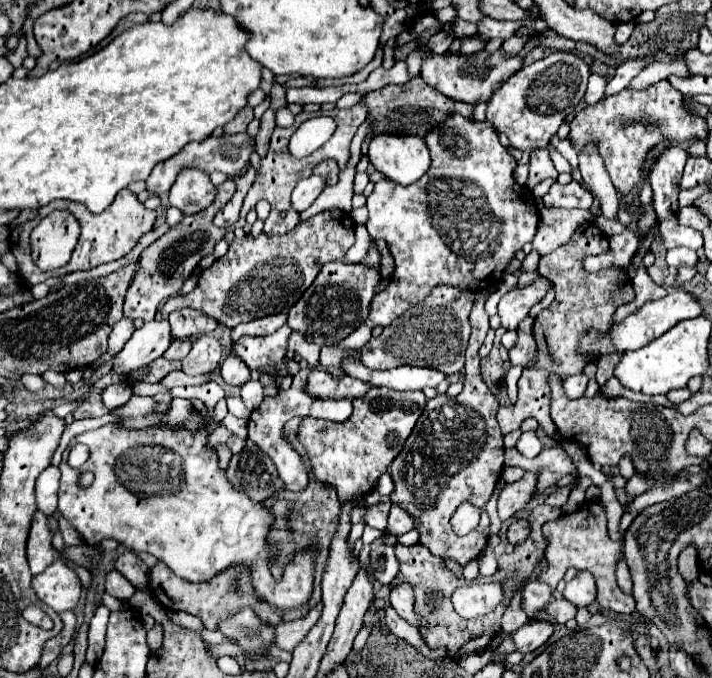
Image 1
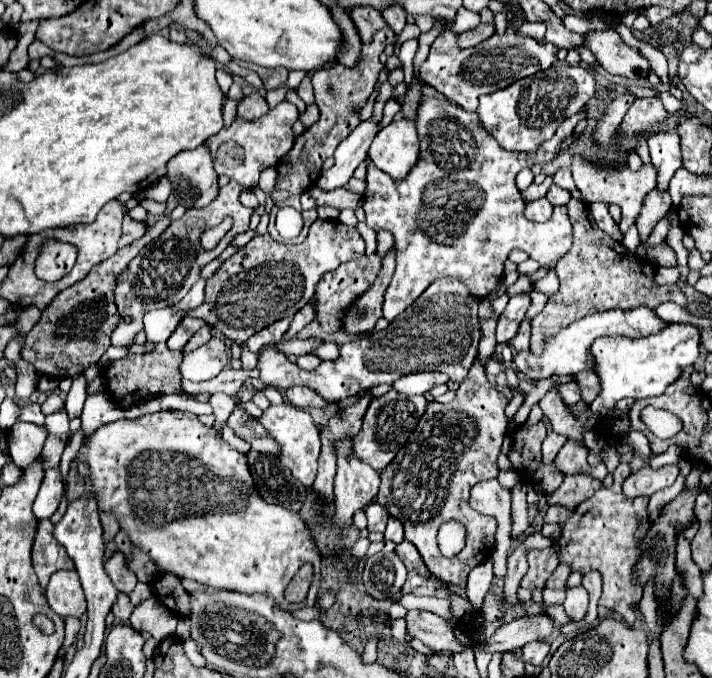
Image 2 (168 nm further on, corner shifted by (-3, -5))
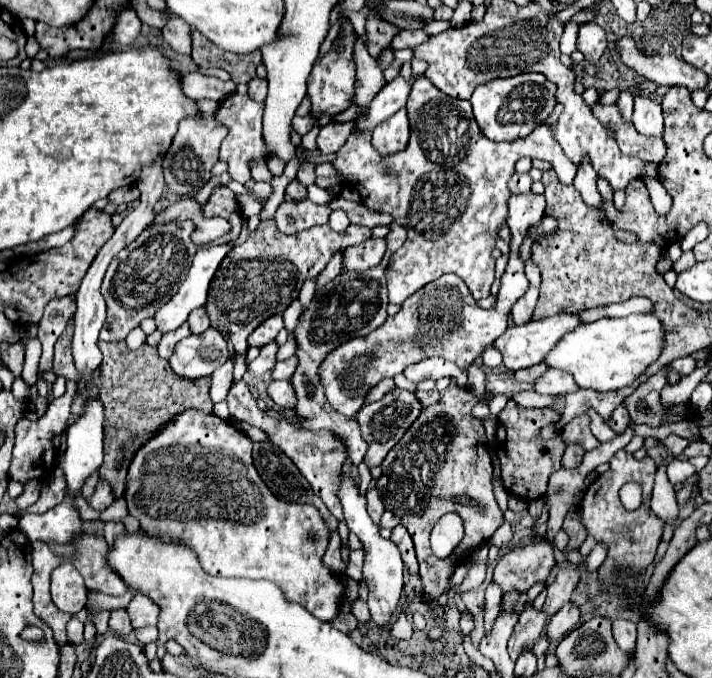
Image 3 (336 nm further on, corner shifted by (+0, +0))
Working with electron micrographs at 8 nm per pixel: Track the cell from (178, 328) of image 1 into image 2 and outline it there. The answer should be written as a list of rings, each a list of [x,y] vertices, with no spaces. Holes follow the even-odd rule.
[[[184,316],[182,322],[178,324],[178,328],[172,332],[172,336],[168,338],[168,346],[172,350],[182,350],[184,344],[198,332],[198,328],[202,328],[202,324],[206,324],[200,318],[192,318],[192,316]]]

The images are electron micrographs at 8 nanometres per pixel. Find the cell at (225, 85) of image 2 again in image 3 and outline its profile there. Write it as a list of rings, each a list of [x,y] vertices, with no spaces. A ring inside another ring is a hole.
[[[199,99],[197,107],[199,107],[199,117],[187,117],[179,121],[179,131],[163,163],[165,183],[177,195],[195,195],[211,179],[211,167],[219,159],[219,145],[227,135],[227,127],[215,123],[215,111],[219,107],[217,102],[211,99]]]

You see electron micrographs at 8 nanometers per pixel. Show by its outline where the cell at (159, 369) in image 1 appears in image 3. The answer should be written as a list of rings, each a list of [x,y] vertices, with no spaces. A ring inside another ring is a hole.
[[[99,341],[99,349],[103,353],[103,361],[95,383],[99,387],[99,401],[105,409],[105,459],[99,467],[99,475],[111,483],[113,495],[119,499],[125,493],[125,477],[135,451],[139,451],[139,447],[143,447],[143,443],[163,427],[163,423],[169,423],[175,415],[181,415],[191,407],[211,413],[211,379],[183,379],[175,375],[169,361],[159,357],[157,347],[147,343],[131,351],[125,343]]]

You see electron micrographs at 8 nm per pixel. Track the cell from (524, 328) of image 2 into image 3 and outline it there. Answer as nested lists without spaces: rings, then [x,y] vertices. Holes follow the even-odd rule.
[[[529,285],[525,295],[517,299],[515,307],[511,309],[511,317],[513,317],[513,323],[515,325],[523,325],[527,321],[531,321],[531,315],[533,315],[533,309],[535,309],[535,303],[537,303],[537,297],[539,297],[539,289]]]

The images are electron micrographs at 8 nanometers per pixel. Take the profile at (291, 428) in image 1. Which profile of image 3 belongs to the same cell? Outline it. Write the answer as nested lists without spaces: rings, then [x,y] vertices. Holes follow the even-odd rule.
[[[383,379],[375,389],[371,389],[369,393],[369,397],[367,397],[367,401],[365,403],[371,403],[371,401],[379,401],[381,397],[385,397],[389,391],[393,391],[397,385],[395,385],[395,381],[393,379]]]

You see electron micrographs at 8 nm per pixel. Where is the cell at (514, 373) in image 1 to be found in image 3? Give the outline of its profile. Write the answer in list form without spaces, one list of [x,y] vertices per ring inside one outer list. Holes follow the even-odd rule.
[[[561,313],[561,315],[553,315],[553,317],[547,317],[547,319],[541,319],[541,321],[531,321],[531,323],[525,323],[525,325],[509,325],[507,331],[495,339],[493,347],[503,355],[503,365],[511,371],[517,371],[517,369],[525,369],[525,367],[531,367],[531,365],[537,365],[543,361],[543,357],[547,355],[549,349],[555,347],[555,343],[571,329],[575,329],[579,325],[579,317],[577,315],[571,315],[571,313]]]

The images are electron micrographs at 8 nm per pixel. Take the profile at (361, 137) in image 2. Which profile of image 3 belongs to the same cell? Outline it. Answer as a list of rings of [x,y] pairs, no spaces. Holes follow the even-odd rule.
[[[397,75],[371,101],[369,113],[367,113],[367,117],[363,117],[363,119],[357,121],[357,129],[359,131],[375,129],[381,121],[389,119],[393,113],[397,113],[401,107],[405,107],[409,91],[411,91],[411,81],[403,79],[401,75]]]

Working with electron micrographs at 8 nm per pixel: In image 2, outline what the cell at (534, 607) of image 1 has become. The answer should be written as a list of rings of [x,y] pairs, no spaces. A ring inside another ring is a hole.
[[[560,564],[558,568],[556,568],[556,572],[552,574],[552,578],[548,580],[548,588],[564,588],[566,586],[566,572],[568,572],[568,566],[564,566],[564,564]]]

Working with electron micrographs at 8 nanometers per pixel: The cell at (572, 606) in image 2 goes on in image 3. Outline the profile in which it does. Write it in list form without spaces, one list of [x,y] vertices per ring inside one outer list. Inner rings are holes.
[[[565,603],[549,621],[545,633],[549,637],[549,643],[565,637],[577,623],[579,623],[579,607],[573,603]]]

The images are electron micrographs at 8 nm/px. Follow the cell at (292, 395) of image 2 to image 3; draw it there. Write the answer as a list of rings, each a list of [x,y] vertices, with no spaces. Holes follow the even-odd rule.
[[[271,381],[267,387],[267,393],[273,399],[273,403],[281,409],[293,409],[297,403],[295,391],[289,381]]]

